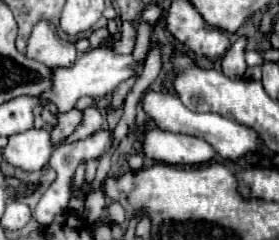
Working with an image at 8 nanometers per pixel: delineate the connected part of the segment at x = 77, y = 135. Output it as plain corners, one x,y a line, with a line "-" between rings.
89,107
85,109
85,119
83,119
83,125
75,129
73,135
69,135
65,141
71,143
71,141
79,141
79,139
85,139
89,135
93,135
95,131
99,131
103,125
103,115
99,113
99,109
95,107

